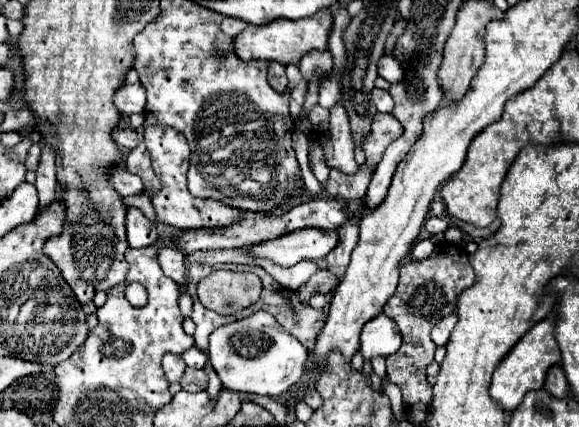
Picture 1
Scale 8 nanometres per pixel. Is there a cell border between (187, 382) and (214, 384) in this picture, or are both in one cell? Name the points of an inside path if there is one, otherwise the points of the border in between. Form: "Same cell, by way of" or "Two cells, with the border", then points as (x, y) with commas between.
Two cells, with the border (203, 369), (205, 371), (205, 374), (207, 374), (208, 376), (208, 384), (206, 390)

